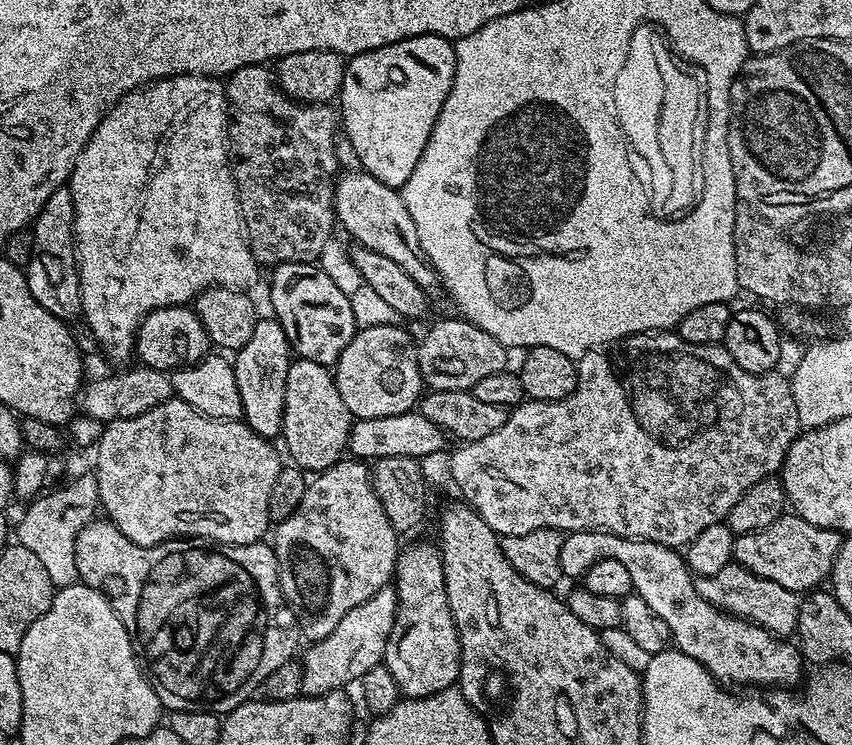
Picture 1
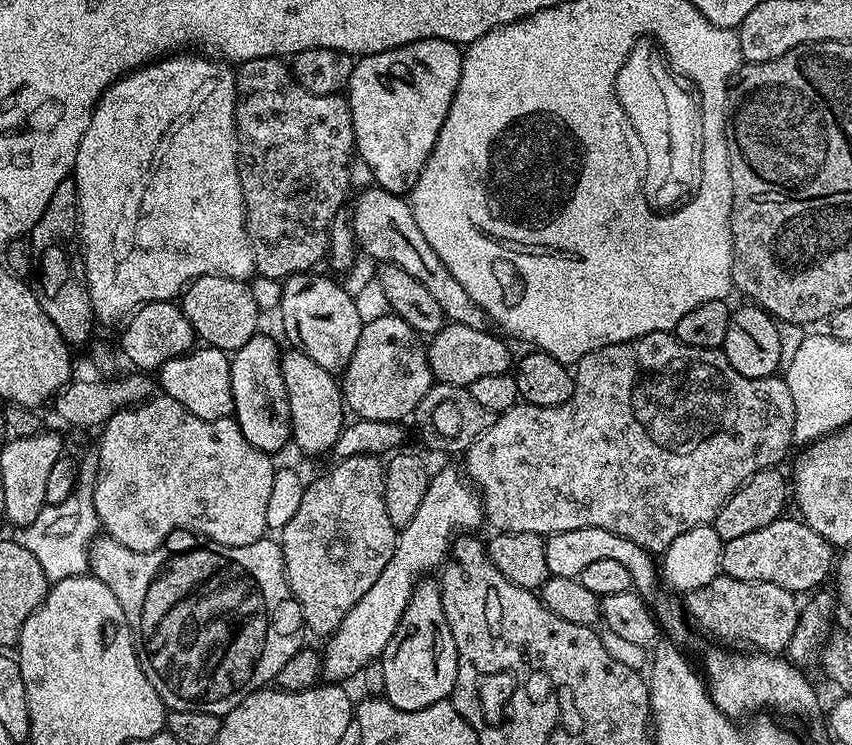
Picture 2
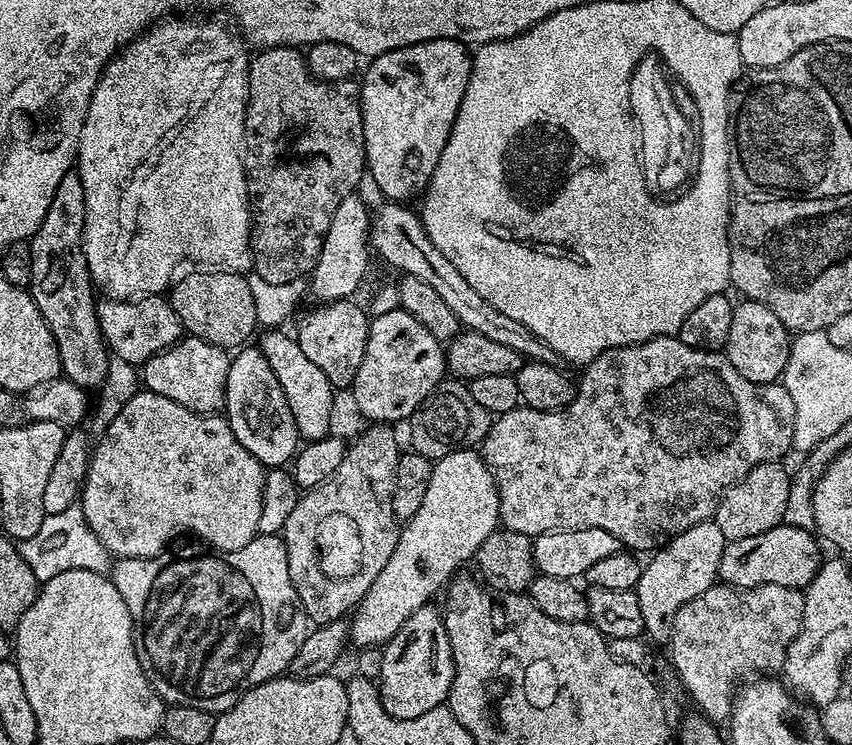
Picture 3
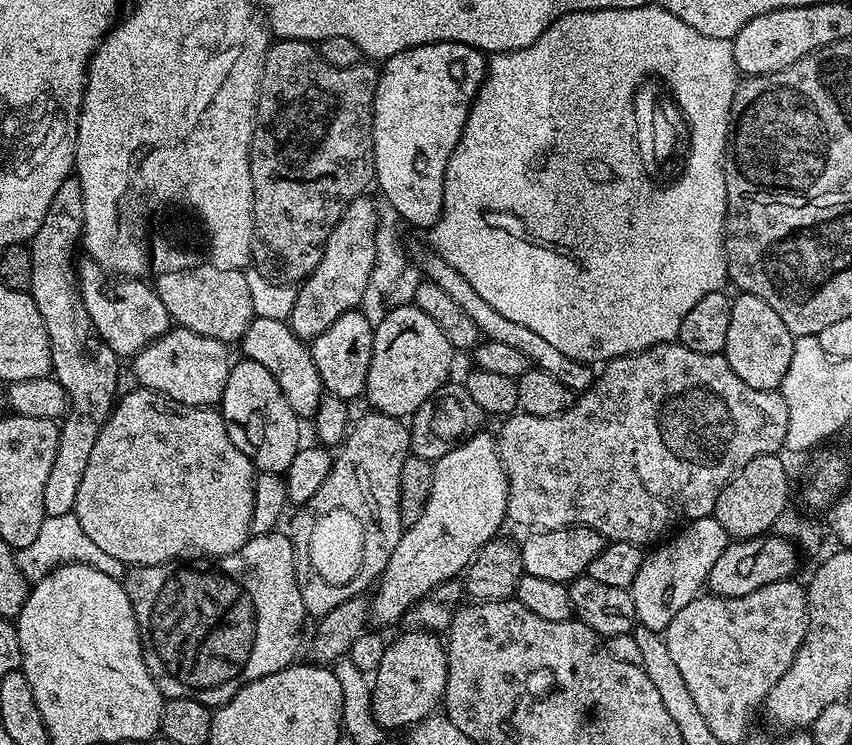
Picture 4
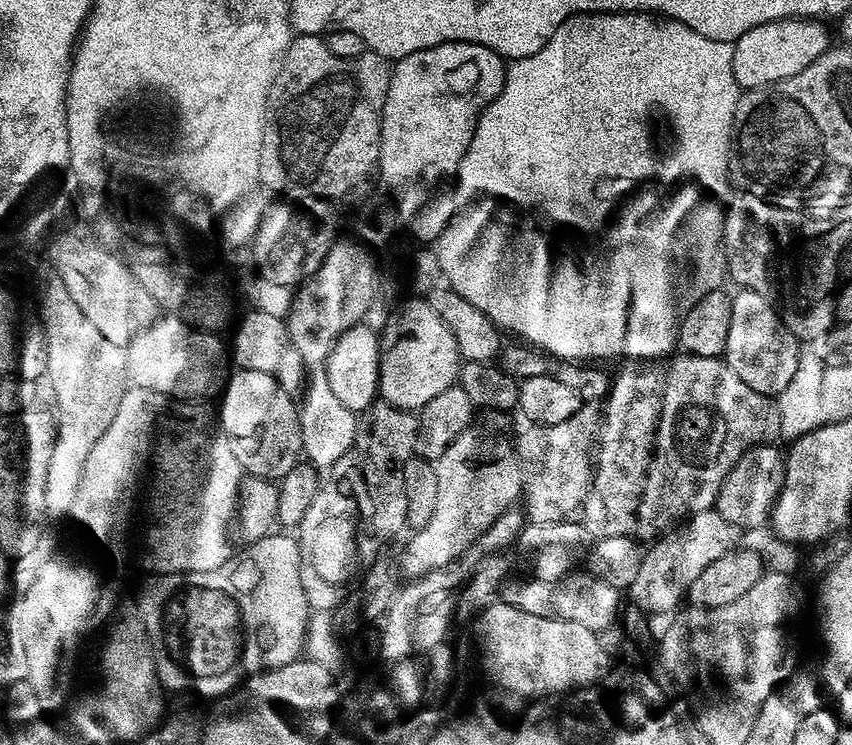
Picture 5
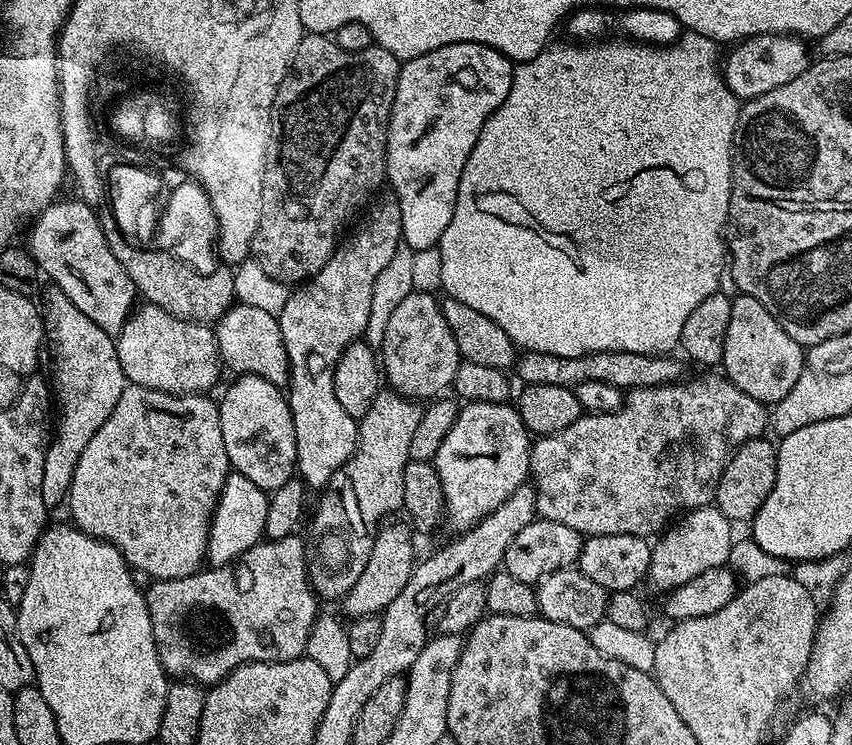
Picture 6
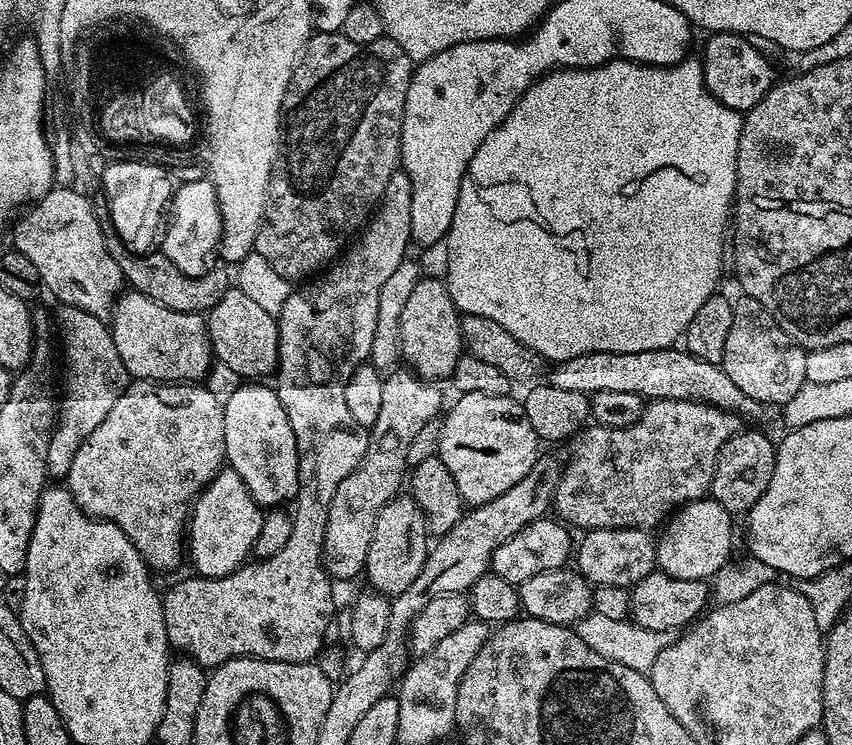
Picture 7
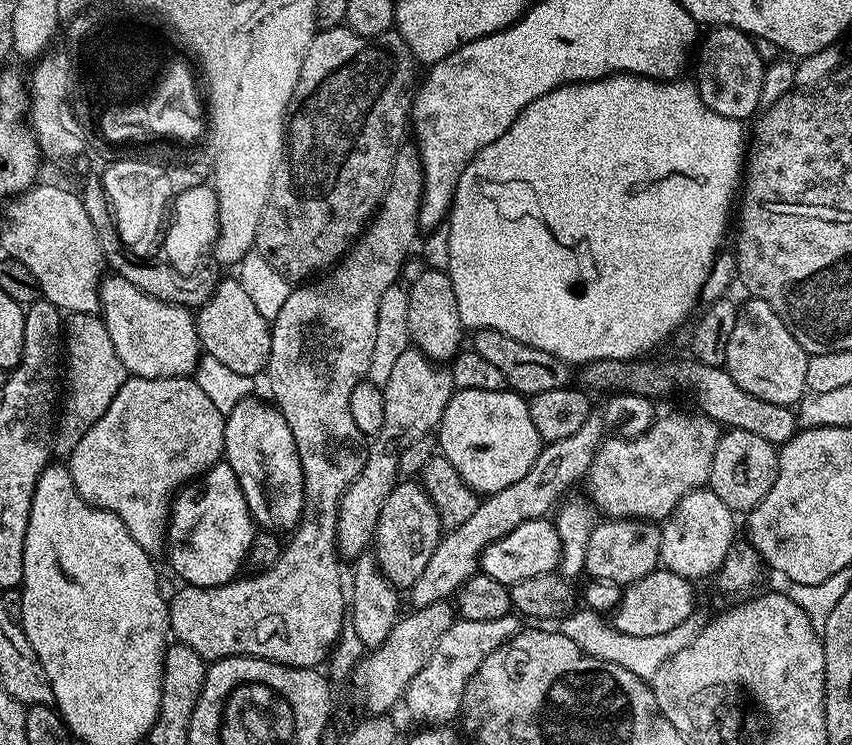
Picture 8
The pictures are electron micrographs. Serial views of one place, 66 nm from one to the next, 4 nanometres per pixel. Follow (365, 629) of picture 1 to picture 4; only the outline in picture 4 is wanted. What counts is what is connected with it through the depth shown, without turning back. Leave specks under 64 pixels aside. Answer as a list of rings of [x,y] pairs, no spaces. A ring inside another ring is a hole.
[[[484,430],[477,432],[435,461],[432,470],[434,482],[430,486],[430,498],[426,498],[426,510],[422,510],[422,518],[418,518],[418,522],[407,525],[401,531],[398,546],[394,546],[394,554],[390,554],[390,562],[386,562],[386,570],[371,593],[370,616],[375,623],[376,620],[380,624],[403,621],[407,612],[433,588],[447,585],[447,580],[454,579],[456,575],[459,577],[476,557],[476,551],[486,546],[486,542],[497,539],[499,532],[496,531],[506,524],[508,475],[504,473],[500,461],[497,437],[487,436],[486,433]]]

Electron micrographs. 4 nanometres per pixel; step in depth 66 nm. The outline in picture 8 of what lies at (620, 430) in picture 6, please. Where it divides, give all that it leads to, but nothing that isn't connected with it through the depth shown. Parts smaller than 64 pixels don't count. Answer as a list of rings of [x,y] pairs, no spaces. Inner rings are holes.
[[[660,414],[636,440],[605,439],[586,475],[590,500],[597,513],[608,518],[660,522],[671,515],[687,492],[705,487],[722,428],[703,414],[695,415]]]

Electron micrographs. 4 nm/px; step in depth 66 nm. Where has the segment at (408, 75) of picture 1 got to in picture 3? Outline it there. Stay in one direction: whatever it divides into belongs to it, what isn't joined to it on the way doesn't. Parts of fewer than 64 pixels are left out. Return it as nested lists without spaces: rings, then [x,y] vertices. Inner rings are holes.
[[[431,40],[430,42],[418,42],[414,46],[402,46],[398,50],[390,50],[381,56],[371,57],[368,69],[365,67],[364,80],[359,81],[360,86],[360,109],[362,110],[362,130],[364,131],[364,159],[366,170],[374,176],[378,182],[382,194],[392,202],[412,202],[421,195],[428,187],[430,178],[434,174],[434,166],[438,166],[438,158],[442,158],[442,150],[446,150],[446,142],[452,133],[454,118],[458,118],[458,106],[462,106],[462,94],[466,94],[466,82],[470,82],[472,73],[473,53],[463,44],[456,40]]]

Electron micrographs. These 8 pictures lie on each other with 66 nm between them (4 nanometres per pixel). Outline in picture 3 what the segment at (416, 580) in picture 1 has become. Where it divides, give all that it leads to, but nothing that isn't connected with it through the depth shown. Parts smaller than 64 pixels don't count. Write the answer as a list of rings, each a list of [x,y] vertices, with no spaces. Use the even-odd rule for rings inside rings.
[[[425,606],[414,610],[402,622],[398,634],[390,638],[382,648],[382,670],[378,677],[380,701],[384,703],[386,714],[399,720],[418,718],[418,714],[426,714],[426,710],[441,707],[447,701],[448,691],[454,678],[454,658],[450,650],[450,638],[446,634],[444,617],[439,607]]]

